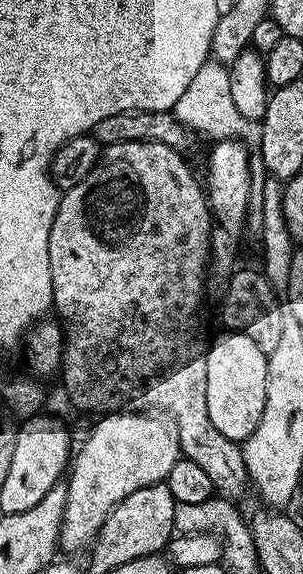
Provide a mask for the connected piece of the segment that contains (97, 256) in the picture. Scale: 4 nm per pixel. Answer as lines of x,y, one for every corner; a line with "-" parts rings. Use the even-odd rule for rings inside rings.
129,141
104,146
98,157
91,175
83,179
83,183
75,183
75,187
64,190
60,194
55,211
55,219
51,223
51,235
47,239
47,259
51,263
51,287
53,288
53,309
58,313
63,326
63,348
61,350
61,368
59,378
65,384
65,393
81,409
90,409
96,415
108,415
118,411
160,411
169,413
168,420
177,434
177,443
181,452
188,460
199,463
203,472
211,478
216,496
231,502
240,502
245,492
250,492
251,482
247,463
243,459
241,445
222,435
215,423
211,423
211,415
207,415
207,367
205,366
206,342
197,338
197,312
201,309
201,300
205,297
205,272
211,269
211,210
206,190
197,182
195,174
189,170
182,154
171,146
155,141

